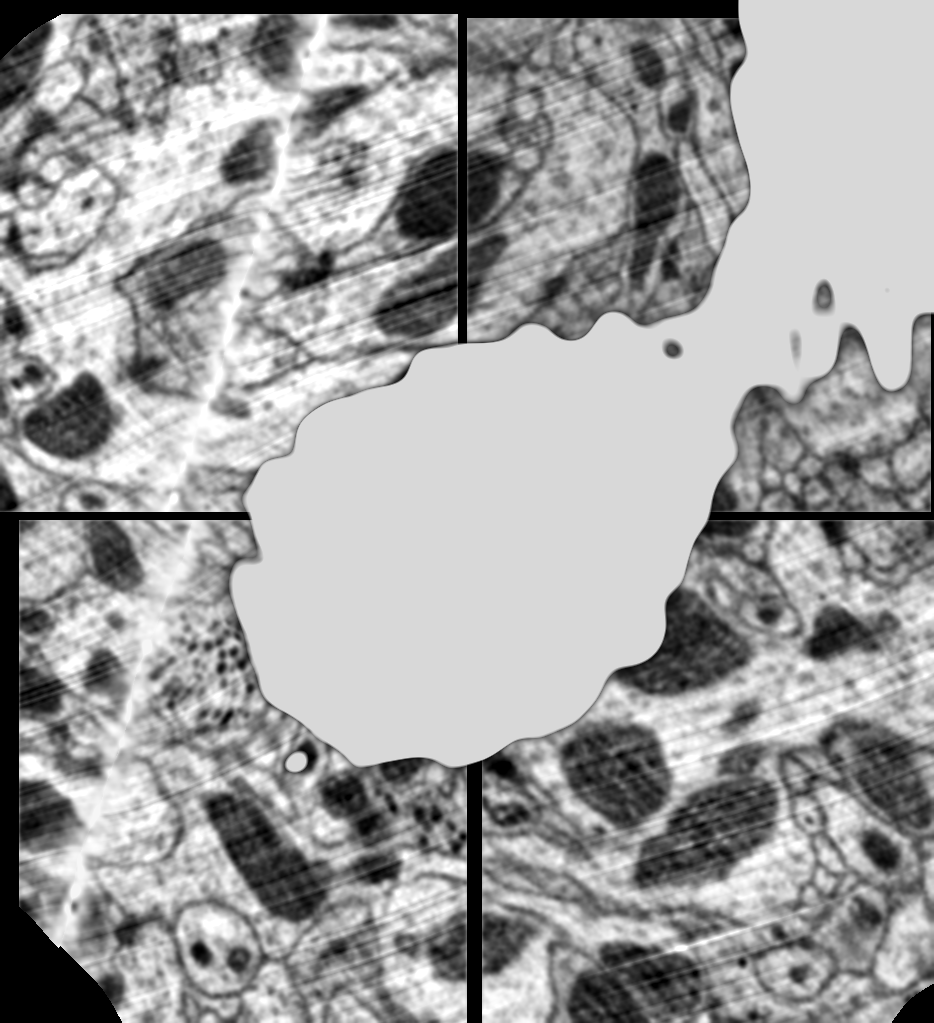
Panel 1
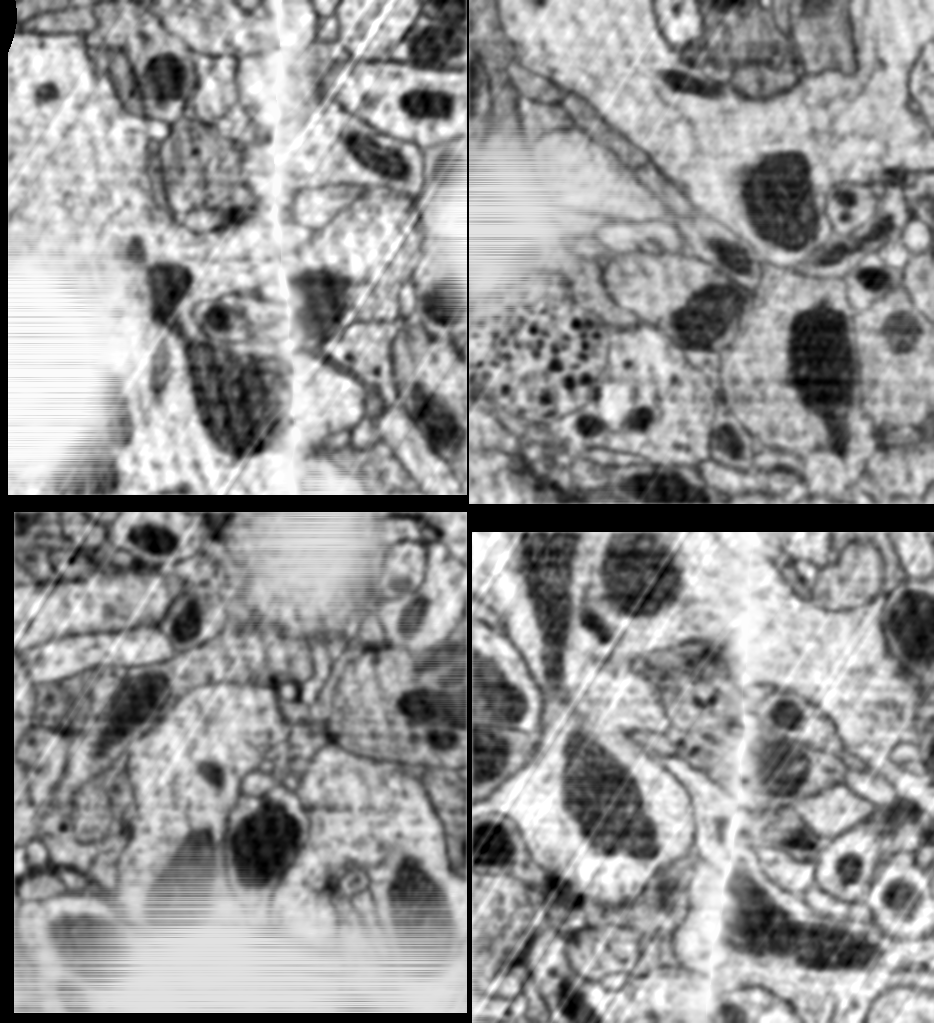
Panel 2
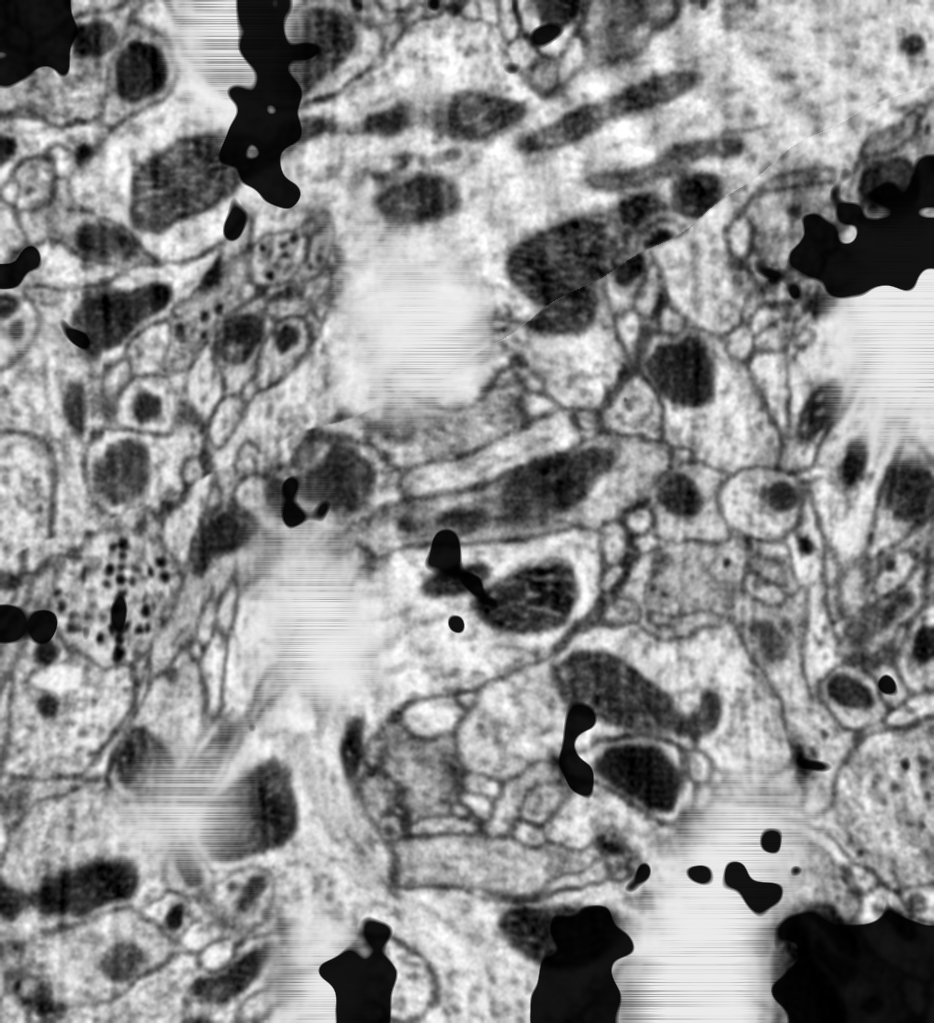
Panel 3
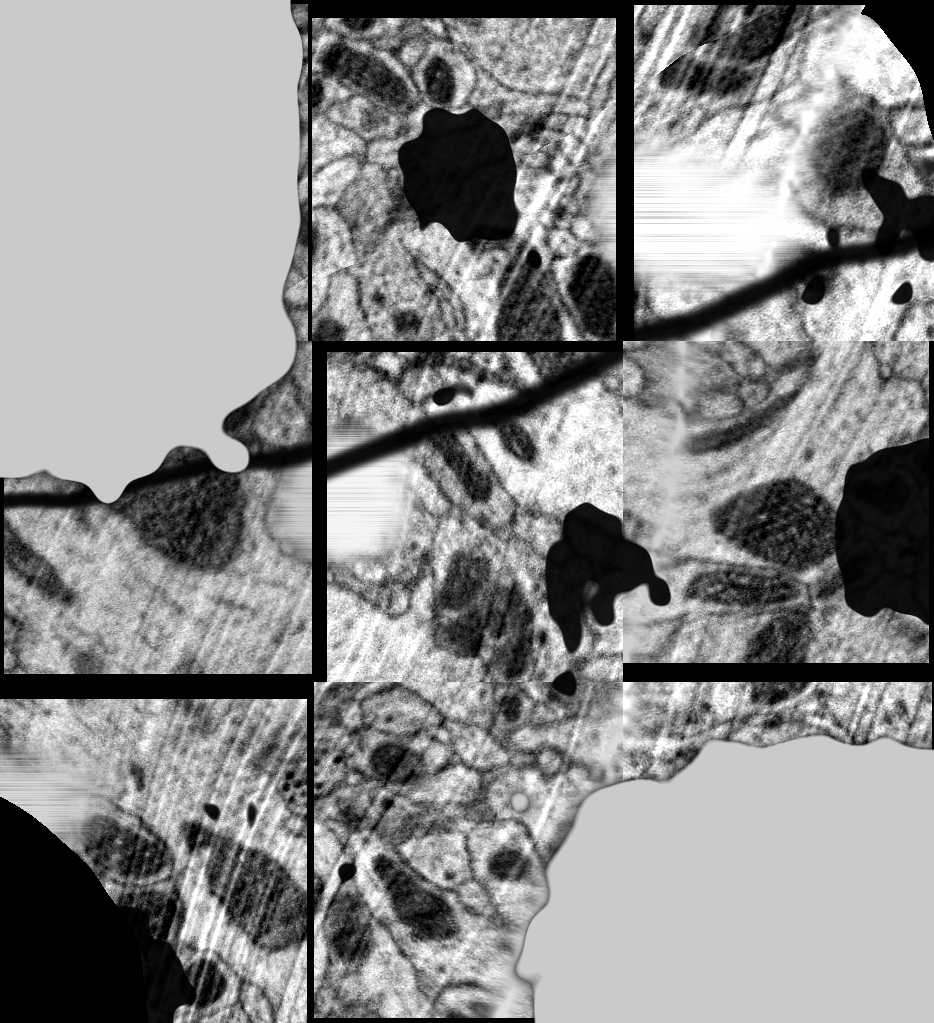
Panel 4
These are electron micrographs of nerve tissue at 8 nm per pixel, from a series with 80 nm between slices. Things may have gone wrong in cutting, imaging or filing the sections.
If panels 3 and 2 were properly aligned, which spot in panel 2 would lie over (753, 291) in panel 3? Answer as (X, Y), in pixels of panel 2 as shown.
(253, 205)

